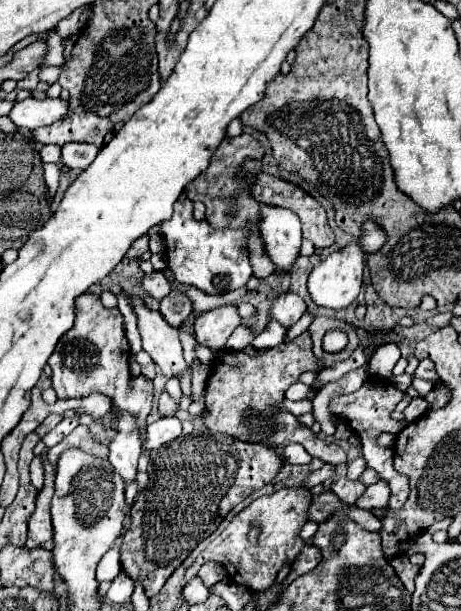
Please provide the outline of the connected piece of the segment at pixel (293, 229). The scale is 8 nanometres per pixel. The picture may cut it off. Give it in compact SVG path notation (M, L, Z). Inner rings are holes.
M261 205L261 235L279 275L289 273L299 257L301 221L293 211Z

